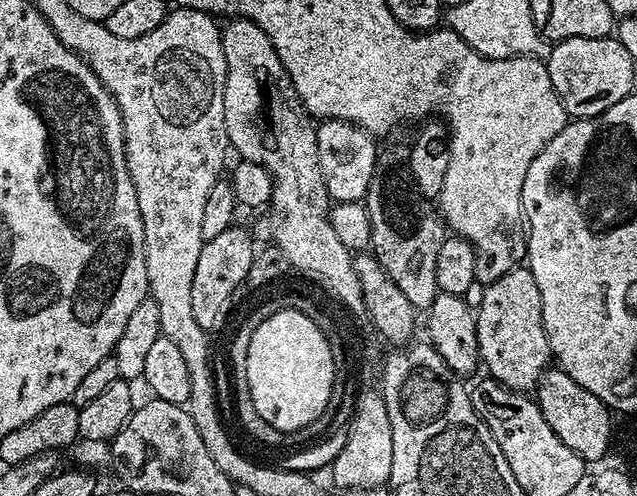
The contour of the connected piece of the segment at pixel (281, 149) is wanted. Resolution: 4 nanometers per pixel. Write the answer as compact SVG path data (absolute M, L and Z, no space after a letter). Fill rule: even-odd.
M234 18L230 25L222 28L222 45L226 59L226 81L224 82L224 126L228 130L230 148L238 151L241 159L256 162L264 166L274 178L274 193L269 207L274 208L274 238L272 244L283 251L289 267L306 280L319 284L334 300L339 300L341 307L361 313L362 287L360 278L356 278L354 256L349 248L340 242L336 230L332 230L330 210L332 201L324 186L324 174L320 174L320 154L316 150L315 117L306 111L288 78L288 70L280 62L268 34L256 26L256 22Z

